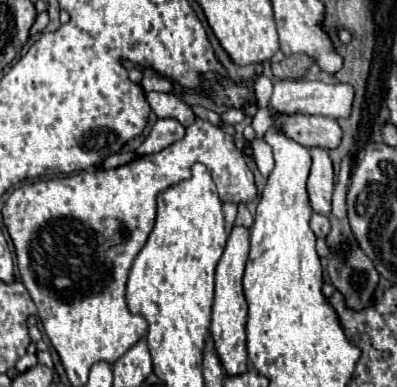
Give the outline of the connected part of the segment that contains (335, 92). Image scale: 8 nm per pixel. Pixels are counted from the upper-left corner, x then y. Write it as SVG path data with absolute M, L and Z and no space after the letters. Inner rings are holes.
M279 80L273 86L271 112L273 114L309 114L309 116L329 116L329 118L349 118L353 106L353 86L351 84L325 84L309 80Z

